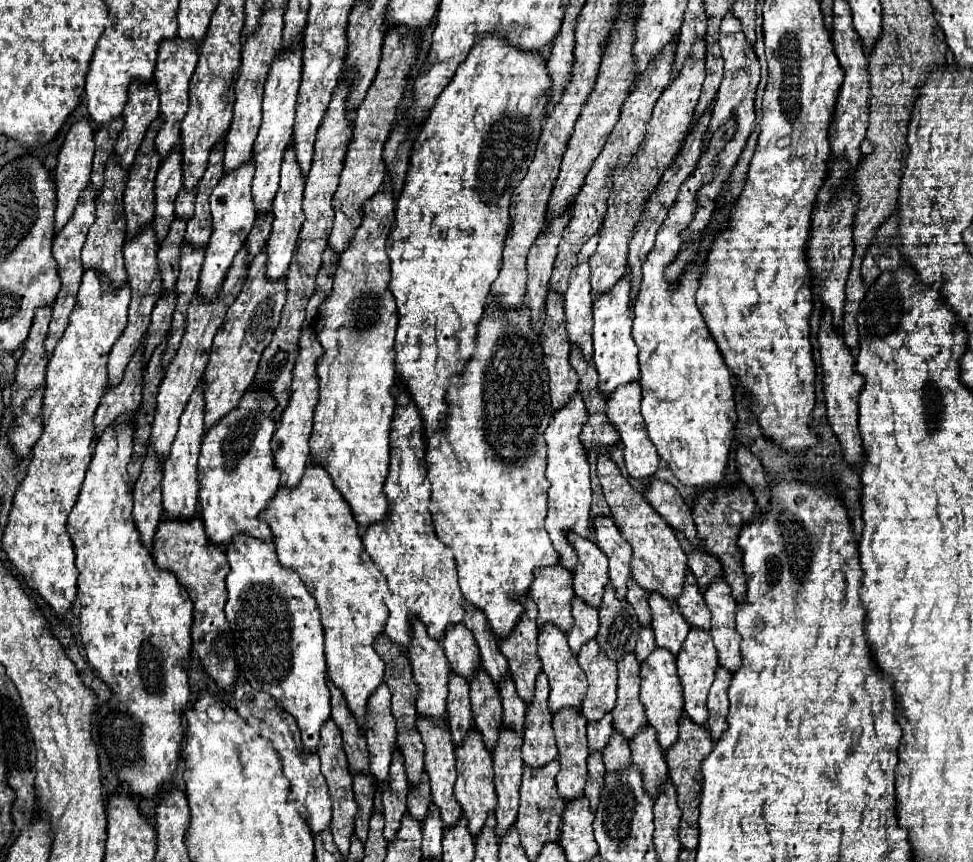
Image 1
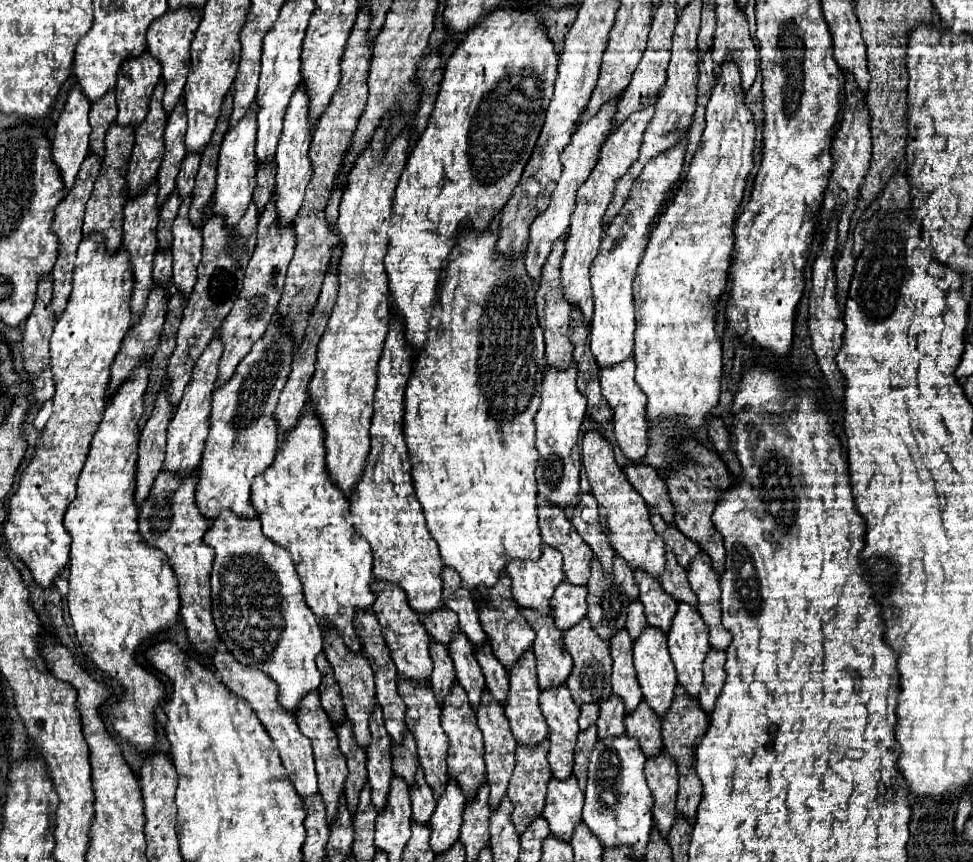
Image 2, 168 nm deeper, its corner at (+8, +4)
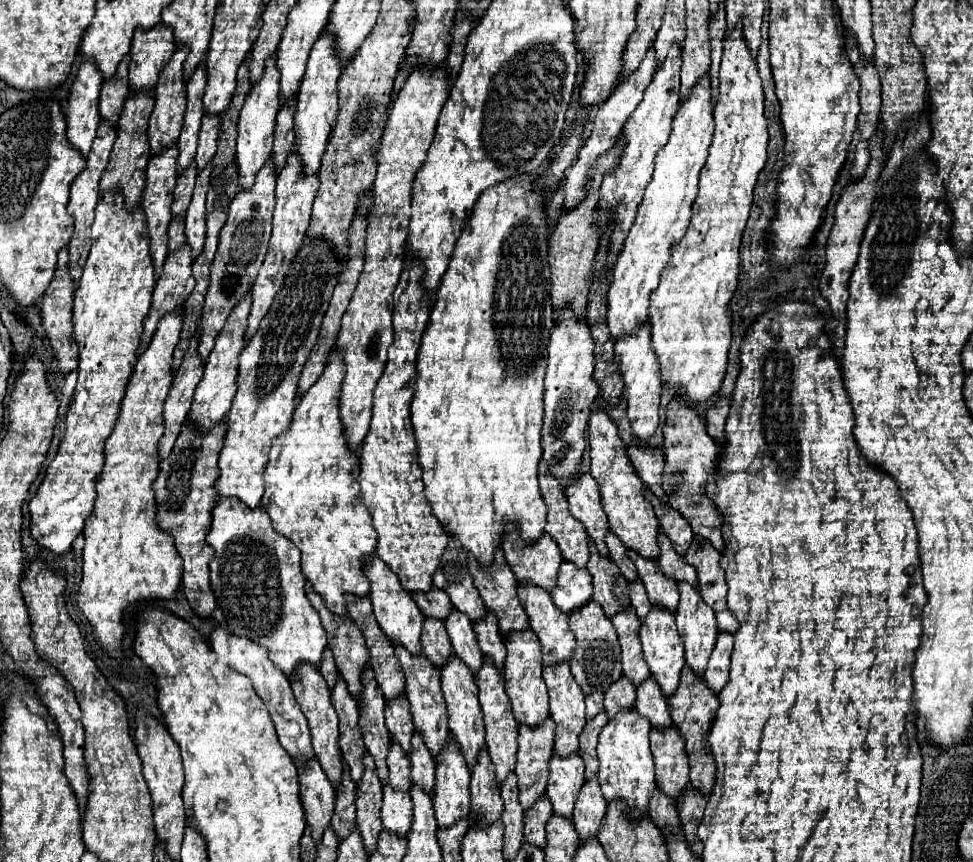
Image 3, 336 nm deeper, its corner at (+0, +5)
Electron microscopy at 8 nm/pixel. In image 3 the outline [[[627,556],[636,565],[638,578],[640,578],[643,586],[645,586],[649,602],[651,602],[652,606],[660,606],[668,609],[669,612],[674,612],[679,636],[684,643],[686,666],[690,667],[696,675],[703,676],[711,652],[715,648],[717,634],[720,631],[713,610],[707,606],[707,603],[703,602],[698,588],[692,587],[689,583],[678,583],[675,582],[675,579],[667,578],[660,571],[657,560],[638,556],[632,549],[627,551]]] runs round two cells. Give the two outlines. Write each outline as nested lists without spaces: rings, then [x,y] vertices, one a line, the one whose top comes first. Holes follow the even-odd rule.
[[[632,549],[627,551],[627,556],[636,565],[638,578],[645,586],[652,606],[660,606],[668,609],[669,612],[675,612],[679,603],[678,582],[667,578],[660,571],[657,560],[638,556]]]
[[[681,582],[678,583],[678,591],[679,603],[674,616],[679,636],[684,643],[686,666],[690,667],[696,675],[703,676],[711,652],[715,648],[717,634],[719,634],[720,629],[718,629],[718,623],[713,610],[707,606],[707,603],[703,602],[698,588],[692,587],[689,583]]]

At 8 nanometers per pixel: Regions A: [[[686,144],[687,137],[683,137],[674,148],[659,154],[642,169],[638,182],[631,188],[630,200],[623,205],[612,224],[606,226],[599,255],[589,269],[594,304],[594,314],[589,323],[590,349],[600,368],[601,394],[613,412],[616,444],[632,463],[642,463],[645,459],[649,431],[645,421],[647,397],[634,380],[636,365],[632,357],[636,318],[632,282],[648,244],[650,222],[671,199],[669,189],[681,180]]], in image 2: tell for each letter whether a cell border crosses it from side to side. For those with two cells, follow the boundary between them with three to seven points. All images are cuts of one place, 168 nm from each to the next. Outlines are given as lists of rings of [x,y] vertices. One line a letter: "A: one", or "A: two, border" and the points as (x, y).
A: two, border (631, 358), (629, 357), (600, 369)

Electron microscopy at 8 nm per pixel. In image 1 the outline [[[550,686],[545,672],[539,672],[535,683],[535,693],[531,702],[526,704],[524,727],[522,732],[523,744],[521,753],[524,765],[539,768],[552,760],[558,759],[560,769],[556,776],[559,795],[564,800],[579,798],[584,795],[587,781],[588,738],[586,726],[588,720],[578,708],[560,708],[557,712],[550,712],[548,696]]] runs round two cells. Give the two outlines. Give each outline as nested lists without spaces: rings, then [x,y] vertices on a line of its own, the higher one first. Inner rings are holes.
[[[539,672],[535,683],[535,693],[526,704],[523,744],[521,753],[524,765],[539,768],[558,759],[558,749],[552,728],[553,713],[548,707],[550,686],[545,672]]]
[[[560,708],[557,712],[553,713],[552,728],[557,743],[558,761],[560,765],[559,772],[556,776],[556,785],[559,795],[566,801],[584,795],[588,775],[586,763],[590,754],[586,733],[587,723],[588,720],[581,714],[578,708]]]

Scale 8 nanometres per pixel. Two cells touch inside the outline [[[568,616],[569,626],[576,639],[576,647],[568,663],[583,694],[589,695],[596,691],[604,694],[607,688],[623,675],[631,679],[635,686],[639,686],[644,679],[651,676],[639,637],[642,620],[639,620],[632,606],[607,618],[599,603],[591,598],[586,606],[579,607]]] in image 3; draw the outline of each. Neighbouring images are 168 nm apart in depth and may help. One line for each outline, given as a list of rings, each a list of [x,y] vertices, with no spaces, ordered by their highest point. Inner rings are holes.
[[[593,598],[586,603],[586,606],[579,607],[568,616],[569,626],[576,639],[575,650],[568,661],[571,674],[583,690],[583,694],[589,695],[596,691],[604,694],[614,681],[623,676],[622,651],[616,629]]]
[[[629,606],[628,609],[610,617],[610,621],[616,629],[621,646],[623,675],[631,679],[635,686],[639,686],[644,679],[651,676],[639,637],[642,620],[639,620],[633,607]]]

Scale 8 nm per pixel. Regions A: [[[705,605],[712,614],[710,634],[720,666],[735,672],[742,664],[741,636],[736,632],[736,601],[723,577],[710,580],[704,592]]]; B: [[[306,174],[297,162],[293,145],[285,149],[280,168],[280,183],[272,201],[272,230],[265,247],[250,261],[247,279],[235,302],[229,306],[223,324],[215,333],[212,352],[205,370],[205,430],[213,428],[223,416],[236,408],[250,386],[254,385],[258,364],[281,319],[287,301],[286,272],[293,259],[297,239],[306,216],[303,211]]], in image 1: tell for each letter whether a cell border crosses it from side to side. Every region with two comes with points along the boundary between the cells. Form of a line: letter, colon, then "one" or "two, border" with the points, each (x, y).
A: one
B: two, border (264, 247), (267, 254), (266, 274), (271, 279), (285, 277)

